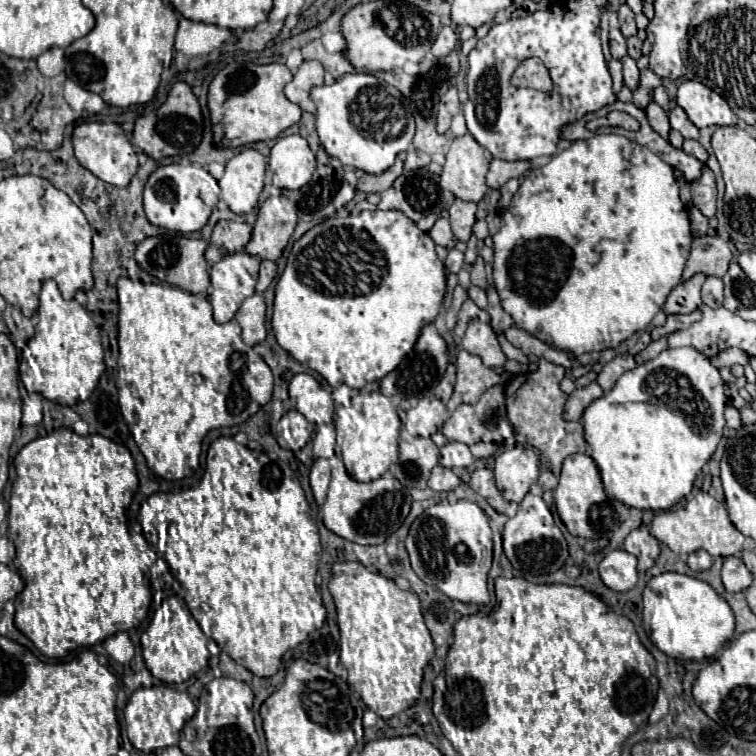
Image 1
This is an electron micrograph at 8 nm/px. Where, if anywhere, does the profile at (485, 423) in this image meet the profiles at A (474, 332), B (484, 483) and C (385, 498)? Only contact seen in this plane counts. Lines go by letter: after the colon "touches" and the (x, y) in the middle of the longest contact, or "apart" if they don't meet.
A: apart
B: apart
C: apart

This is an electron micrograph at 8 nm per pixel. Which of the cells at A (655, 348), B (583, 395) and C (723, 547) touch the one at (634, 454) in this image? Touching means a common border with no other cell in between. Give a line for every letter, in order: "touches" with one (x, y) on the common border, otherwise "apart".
A: touches (653, 357)
B: touches (590, 403)
C: touches (674, 506)

